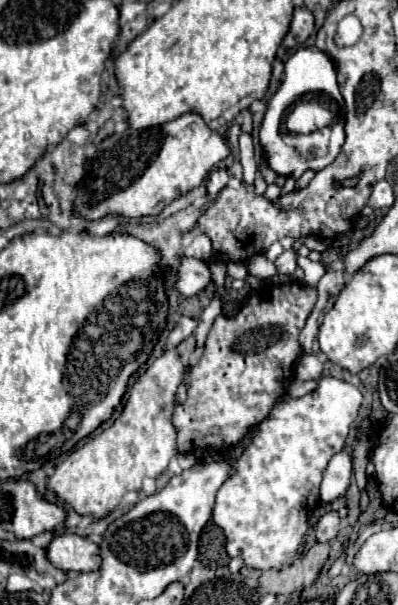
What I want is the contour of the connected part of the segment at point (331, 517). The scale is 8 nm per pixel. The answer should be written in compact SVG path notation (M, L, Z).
M328 512L324 514L318 524L314 526L316 530L316 540L318 542L330 542L336 538L336 534L340 532L340 518L338 518L338 512Z

